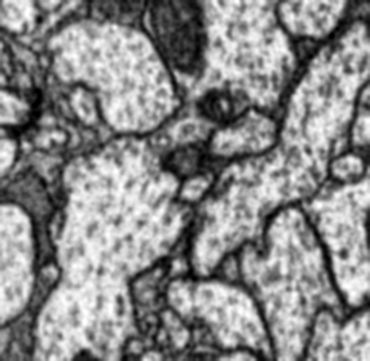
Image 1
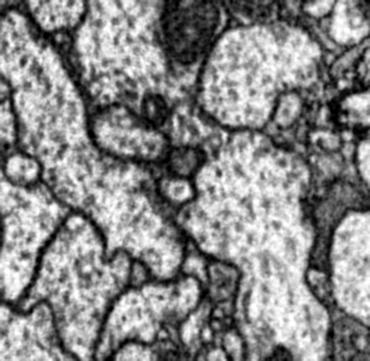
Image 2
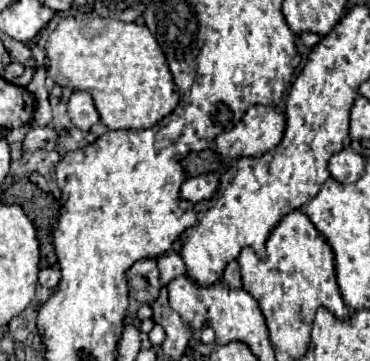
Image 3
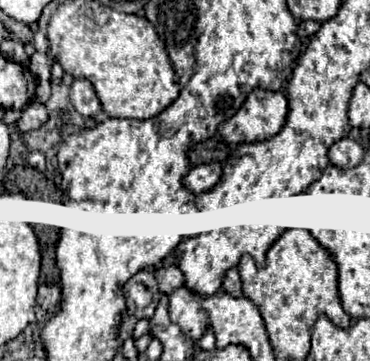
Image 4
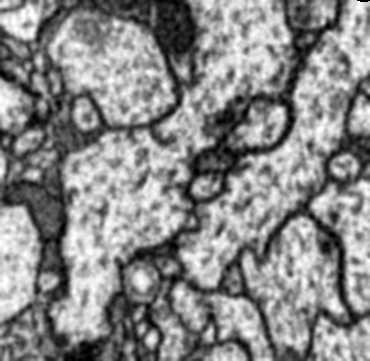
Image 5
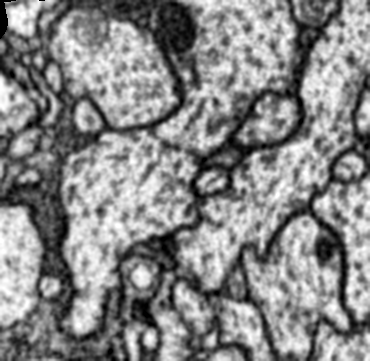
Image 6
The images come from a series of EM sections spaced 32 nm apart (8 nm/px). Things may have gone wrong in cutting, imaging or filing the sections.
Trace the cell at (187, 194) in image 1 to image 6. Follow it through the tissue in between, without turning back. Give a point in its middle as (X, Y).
(213, 181)

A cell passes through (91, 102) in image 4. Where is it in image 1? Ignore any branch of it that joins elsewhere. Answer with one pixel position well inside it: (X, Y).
(83, 102)

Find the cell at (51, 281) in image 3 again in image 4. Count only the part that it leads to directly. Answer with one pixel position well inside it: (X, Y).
(47, 297)

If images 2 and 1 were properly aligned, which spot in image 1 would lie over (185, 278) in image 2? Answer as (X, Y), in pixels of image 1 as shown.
(183, 281)

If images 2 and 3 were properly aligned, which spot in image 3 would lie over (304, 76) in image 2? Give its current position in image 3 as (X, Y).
(64, 72)

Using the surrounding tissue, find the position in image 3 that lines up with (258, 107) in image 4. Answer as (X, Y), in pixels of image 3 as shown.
(257, 120)

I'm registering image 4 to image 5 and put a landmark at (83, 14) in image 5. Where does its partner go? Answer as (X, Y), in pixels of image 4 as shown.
(84, 1)

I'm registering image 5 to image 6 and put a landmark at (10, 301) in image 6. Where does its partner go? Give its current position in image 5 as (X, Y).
(7, 297)

